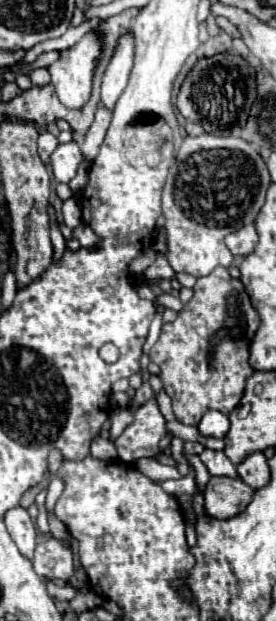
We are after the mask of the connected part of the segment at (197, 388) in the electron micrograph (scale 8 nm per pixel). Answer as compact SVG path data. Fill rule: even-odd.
M217 266L209 276L197 278L193 298L179 312L177 320L163 324L161 336L149 356L161 368L161 382L173 400L179 422L195 426L207 410L229 414L241 400L245 380L253 374L249 366L249 342L259 328L259 316L251 306L241 280L229 276L227 268Z

